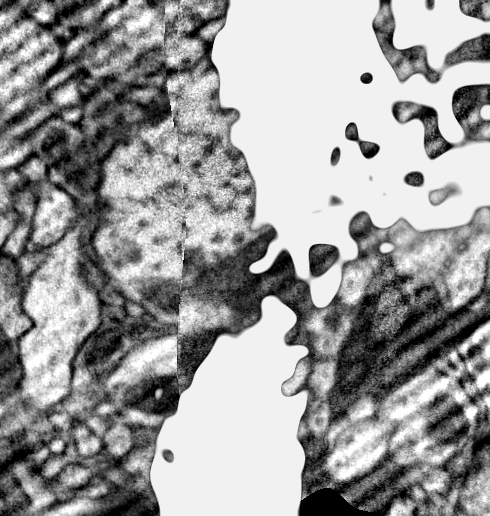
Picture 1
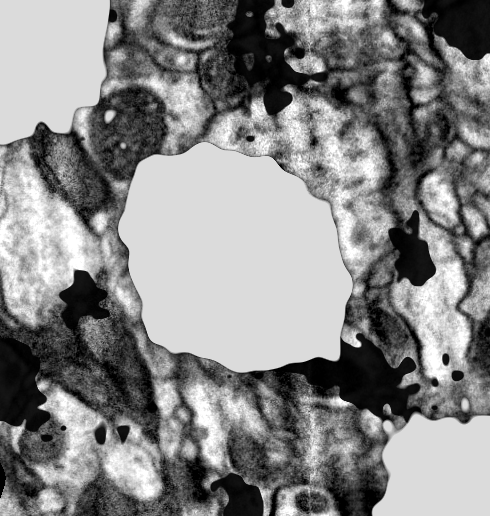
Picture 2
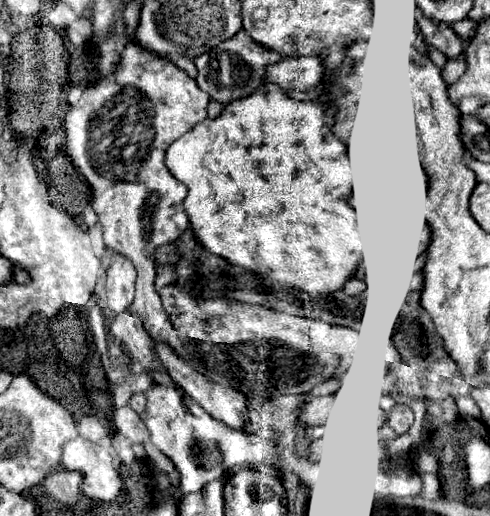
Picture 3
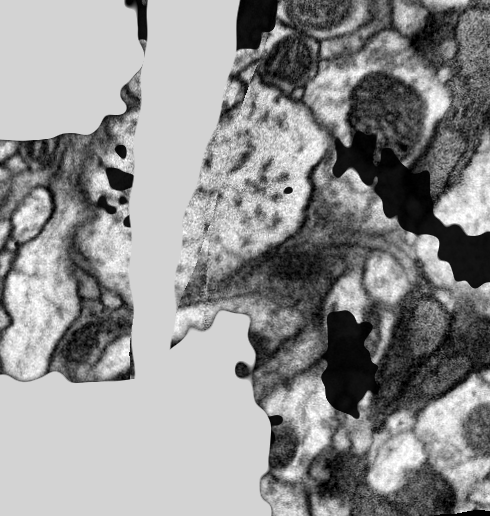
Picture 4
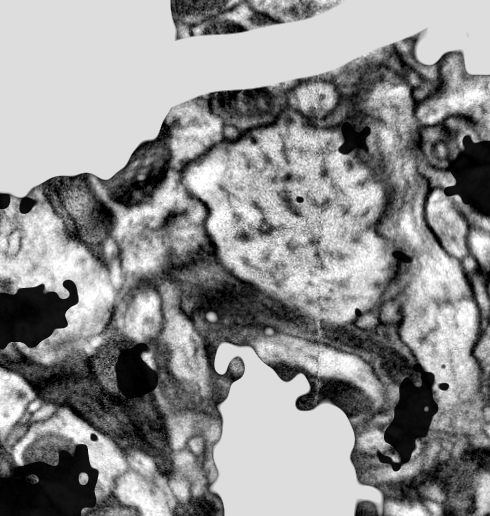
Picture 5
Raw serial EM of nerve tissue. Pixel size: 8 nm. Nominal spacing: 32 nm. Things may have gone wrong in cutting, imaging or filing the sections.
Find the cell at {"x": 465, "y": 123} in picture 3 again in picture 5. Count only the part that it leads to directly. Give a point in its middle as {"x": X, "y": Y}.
{"x": 438, "y": 145}

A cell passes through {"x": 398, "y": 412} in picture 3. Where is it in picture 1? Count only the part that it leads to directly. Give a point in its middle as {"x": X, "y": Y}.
{"x": 89, "y": 445}

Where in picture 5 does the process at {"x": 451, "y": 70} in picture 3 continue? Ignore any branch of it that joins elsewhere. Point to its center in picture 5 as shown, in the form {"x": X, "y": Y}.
{"x": 422, "y": 93}

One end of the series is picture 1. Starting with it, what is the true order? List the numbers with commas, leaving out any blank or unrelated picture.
1, 2, 4, 5, 3

